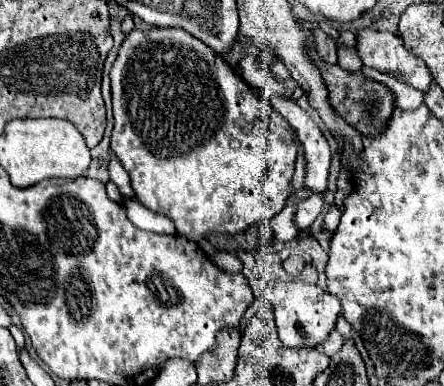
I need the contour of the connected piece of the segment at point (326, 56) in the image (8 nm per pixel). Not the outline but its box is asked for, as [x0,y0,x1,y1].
[311,27,337,63]

